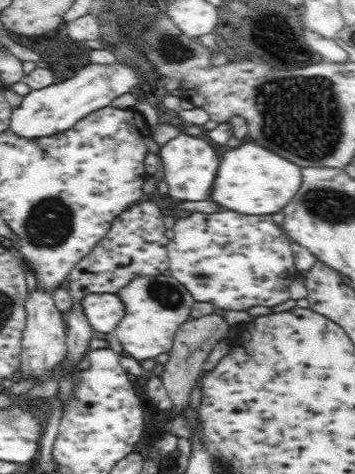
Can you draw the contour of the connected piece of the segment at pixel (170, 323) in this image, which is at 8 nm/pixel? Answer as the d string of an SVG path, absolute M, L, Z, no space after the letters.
M166 275L139 276L118 291L125 304L125 315L112 333L122 345L124 353L136 361L154 359L172 349L176 330L190 317L195 303L189 291L174 277Z

